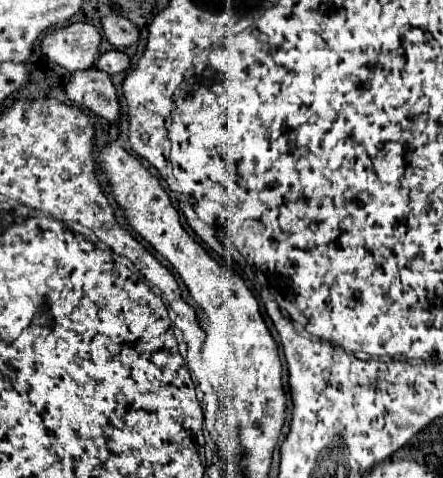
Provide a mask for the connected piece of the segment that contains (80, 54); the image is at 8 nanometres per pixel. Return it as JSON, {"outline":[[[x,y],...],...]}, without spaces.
{"outline":[[[76,22],[48,34],[42,40],[42,52],[70,72],[88,70],[100,56],[102,36],[90,22]]]}

